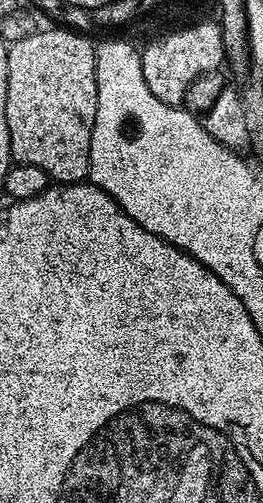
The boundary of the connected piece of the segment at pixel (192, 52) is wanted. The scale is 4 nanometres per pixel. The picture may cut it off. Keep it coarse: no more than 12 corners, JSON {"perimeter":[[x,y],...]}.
{"perimeter":[[218,21],[140,51],[153,96],[178,106],[188,84],[226,61]]}

